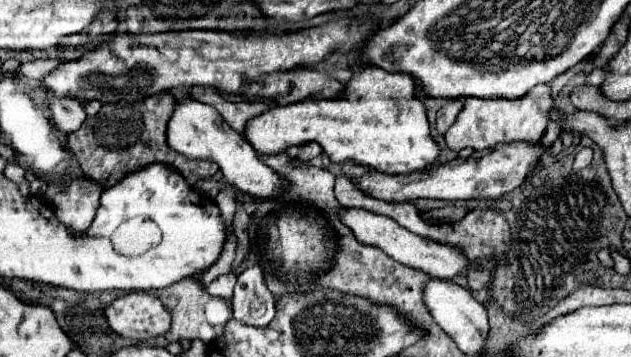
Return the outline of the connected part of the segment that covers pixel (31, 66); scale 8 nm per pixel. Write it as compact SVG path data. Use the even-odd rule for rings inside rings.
M37 58L33 62L25 62L19 70L19 76L27 76L37 82L43 82L43 78L49 76L49 72L53 72L53 68L59 68L65 62L67 60L63 60L63 58Z

